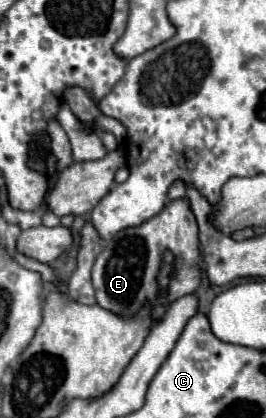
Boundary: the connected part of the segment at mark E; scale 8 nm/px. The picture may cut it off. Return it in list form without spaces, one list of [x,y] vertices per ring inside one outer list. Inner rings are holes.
[[[188,199],[170,201],[158,217],[150,221],[124,229],[112,241],[106,243],[104,251],[98,255],[94,263],[94,289],[96,303],[122,319],[136,317],[144,307],[150,307],[152,323],[158,323],[172,301],[192,295],[200,287],[200,243],[198,243],[198,225],[188,207]],[[170,251],[174,255],[174,265],[170,273],[170,281],[160,289],[158,275],[164,263],[164,253]]]

